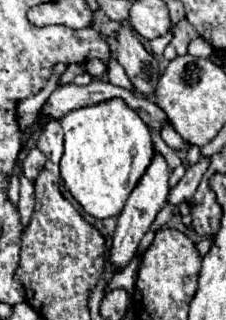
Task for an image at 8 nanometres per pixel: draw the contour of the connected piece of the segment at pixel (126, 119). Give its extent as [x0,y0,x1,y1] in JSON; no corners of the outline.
[60,98,154,218]

